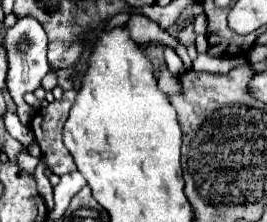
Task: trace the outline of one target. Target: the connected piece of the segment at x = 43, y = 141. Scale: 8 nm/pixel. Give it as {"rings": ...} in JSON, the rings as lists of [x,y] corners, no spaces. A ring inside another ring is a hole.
{"rings":[[[67,90],[61,100],[51,102],[47,108],[39,110],[35,120],[31,122],[35,142],[41,148],[41,156],[45,162],[45,168],[49,168],[53,174],[61,176],[75,170],[73,156],[63,144],[63,124],[69,116],[69,110],[75,102],[77,90]]]}

